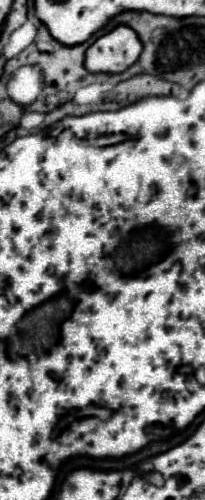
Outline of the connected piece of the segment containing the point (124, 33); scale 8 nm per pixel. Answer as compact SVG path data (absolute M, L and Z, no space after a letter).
M118 24L110 32L102 34L86 50L84 66L92 74L122 74L142 54L140 36L126 24Z

